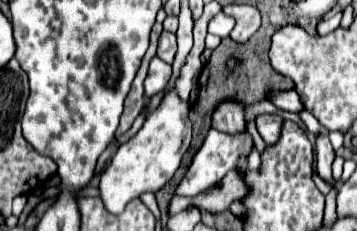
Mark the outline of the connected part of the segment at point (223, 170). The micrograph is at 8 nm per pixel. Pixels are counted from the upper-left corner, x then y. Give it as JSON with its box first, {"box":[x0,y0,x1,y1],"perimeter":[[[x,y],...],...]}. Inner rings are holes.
{"box":[176,129,254,195],"perimeter":[[[210,129],[176,193],[196,195],[200,191],[206,191],[236,167],[240,155],[250,153],[252,143],[254,141],[248,133],[232,137],[216,129]]]}

